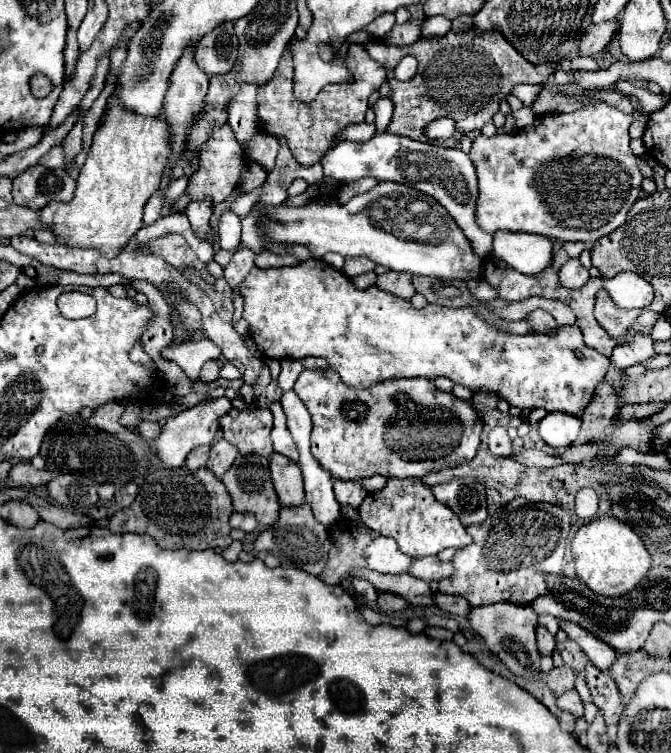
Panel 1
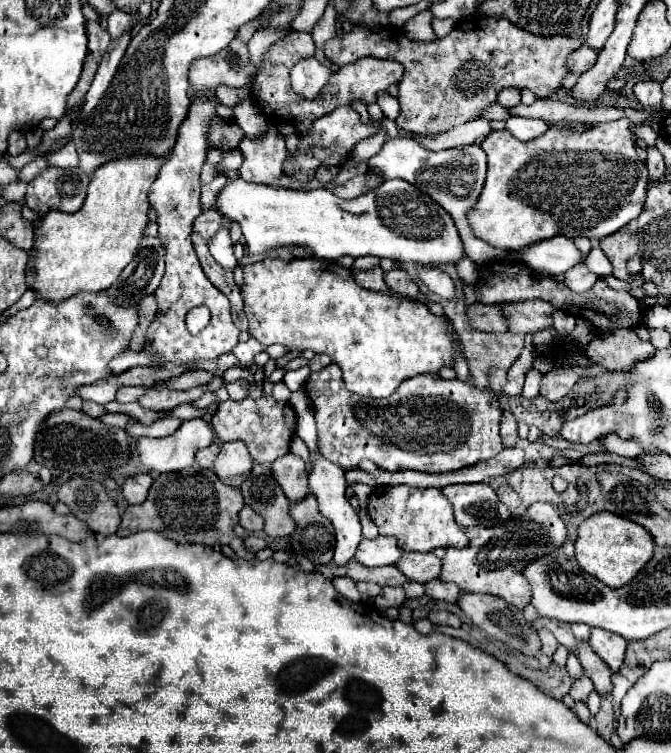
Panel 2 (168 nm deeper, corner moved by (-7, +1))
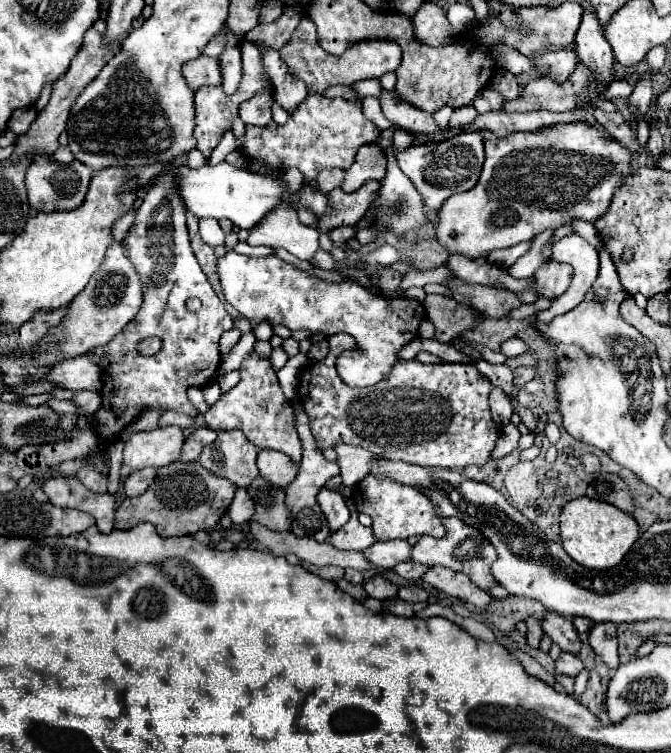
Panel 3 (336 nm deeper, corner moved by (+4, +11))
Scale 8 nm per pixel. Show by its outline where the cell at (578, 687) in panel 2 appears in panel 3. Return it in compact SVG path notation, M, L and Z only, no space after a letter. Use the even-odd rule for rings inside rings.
M563 651L563 653L559 655L559 659L555 661L555 671L557 671L557 673L565 673L565 675L575 677L581 669L583 669L581 659L579 659L577 655L573 655L573 653L567 653L567 651Z

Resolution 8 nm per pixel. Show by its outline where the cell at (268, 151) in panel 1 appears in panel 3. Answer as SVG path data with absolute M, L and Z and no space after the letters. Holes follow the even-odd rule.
M227 31L225 49L219 55L219 67L223 71L223 89L225 93L235 93L241 81L241 41L235 33Z

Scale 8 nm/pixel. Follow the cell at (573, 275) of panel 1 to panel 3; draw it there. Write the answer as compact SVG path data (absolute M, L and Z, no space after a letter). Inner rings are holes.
M555 259L545 261L533 275L535 287L519 291L519 299L527 305L535 303L539 297L541 299L557 299L567 291L573 279L573 269L567 263L559 263Z

